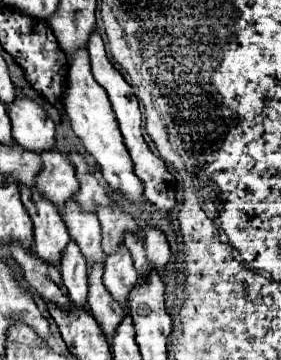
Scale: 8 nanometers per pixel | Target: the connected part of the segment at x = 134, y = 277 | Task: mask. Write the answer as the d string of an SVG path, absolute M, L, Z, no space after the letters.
M120 245L116 253L106 257L106 263L104 263L104 285L112 293L112 297L122 307L126 307L128 305L126 303L128 301L128 291L136 283L138 283L138 273L134 269L132 255L130 255L130 251L124 245Z

